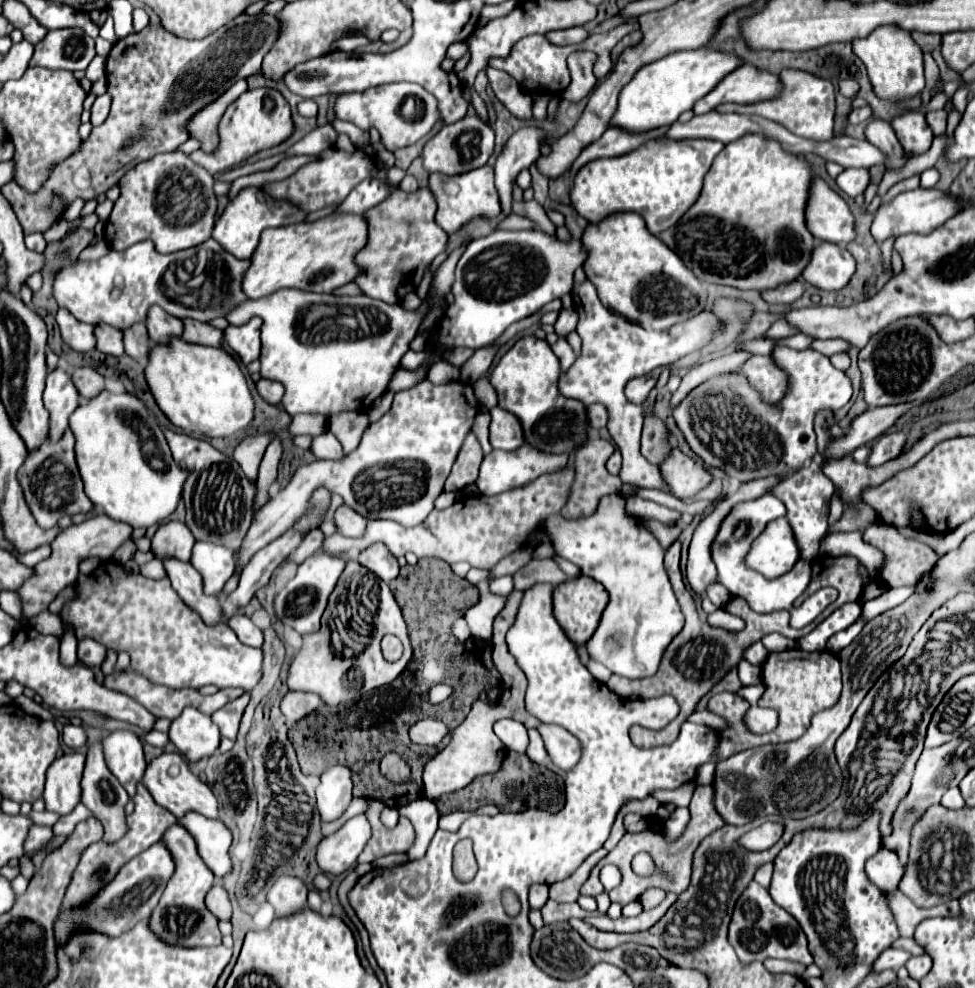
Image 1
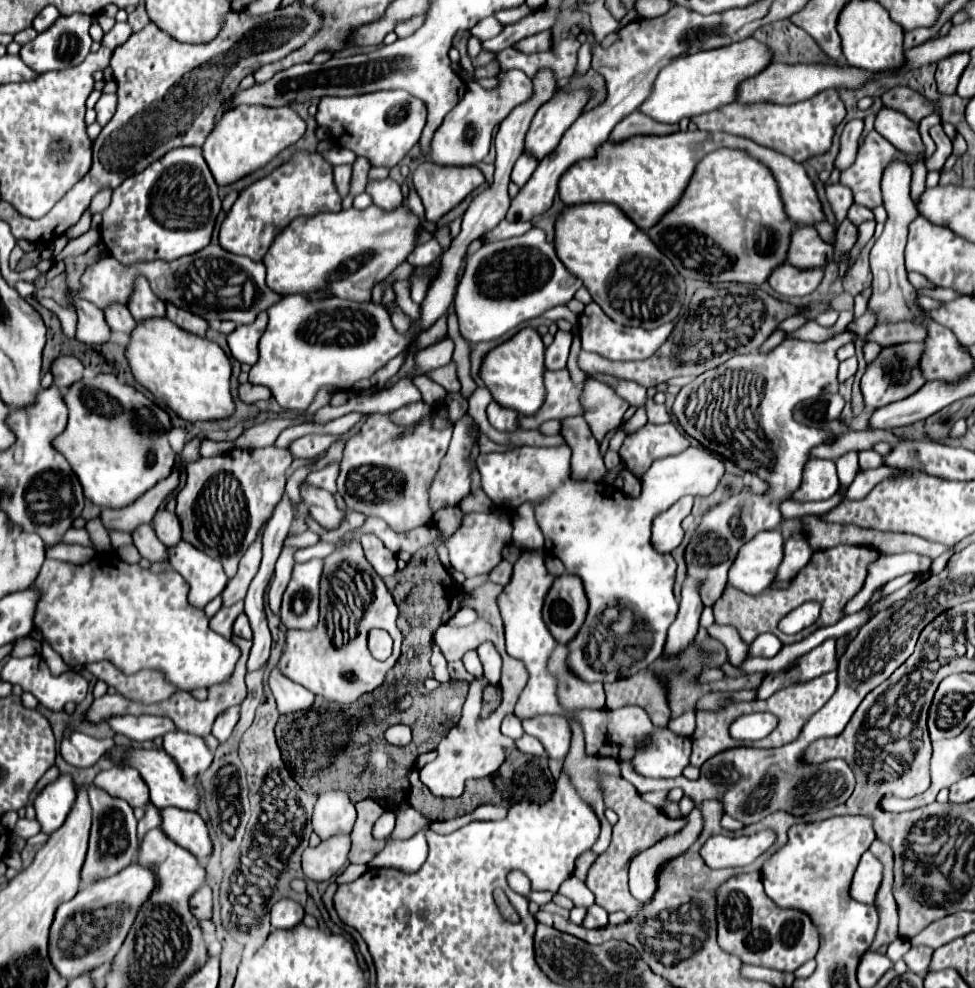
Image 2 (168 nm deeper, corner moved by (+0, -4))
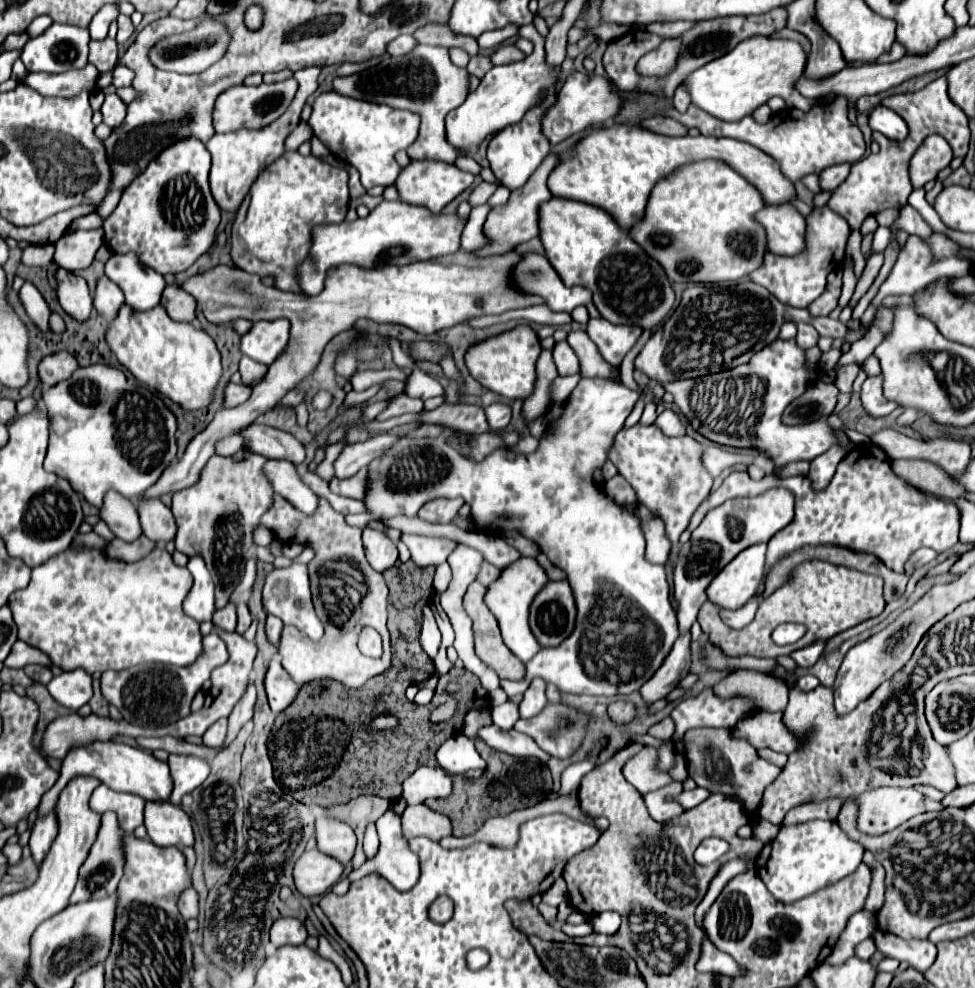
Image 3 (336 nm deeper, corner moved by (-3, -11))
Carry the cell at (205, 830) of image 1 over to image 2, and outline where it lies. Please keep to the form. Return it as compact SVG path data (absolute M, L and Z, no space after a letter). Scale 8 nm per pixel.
M169 807L161 811L161 831L177 845L191 851L199 861L211 855L211 839L205 821L197 811Z

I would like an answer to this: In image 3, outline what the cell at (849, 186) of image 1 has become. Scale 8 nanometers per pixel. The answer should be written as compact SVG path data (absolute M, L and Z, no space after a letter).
M828 206L814 208L806 220L808 220L808 252L804 256L794 258L776 256L768 252L768 256L764 256L764 268L760 268L760 272L752 272L750 276L756 284L772 292L780 302L796 308L808 308L824 292L826 276L832 270L840 268L844 262L846 240L850 236L848 222Z

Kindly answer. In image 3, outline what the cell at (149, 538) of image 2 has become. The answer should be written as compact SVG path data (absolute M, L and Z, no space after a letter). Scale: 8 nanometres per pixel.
M108 492L104 498L104 508L100 510L100 518L110 526L116 538L130 542L142 536L138 512L130 500L124 500L118 492Z

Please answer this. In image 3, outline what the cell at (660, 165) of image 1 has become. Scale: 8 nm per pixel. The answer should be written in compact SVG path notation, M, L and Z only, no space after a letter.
M614 124L610 128L590 132L574 148L576 156L572 156L572 160L564 160L564 164L560 164L560 168L556 168L556 172L552 172L552 176L548 178L548 188L552 196L598 206L612 214L622 230L630 230L644 218L646 204L656 182L674 174L684 164L706 158L724 160L734 170L738 170L738 174L744 174L750 184L760 188L764 200L772 206L792 204L792 200L796 198L794 184L782 174L780 164L772 156L764 154L760 148L748 142L734 138L716 138L702 134L666 138L656 136L654 132L644 132L644 128L640 126Z

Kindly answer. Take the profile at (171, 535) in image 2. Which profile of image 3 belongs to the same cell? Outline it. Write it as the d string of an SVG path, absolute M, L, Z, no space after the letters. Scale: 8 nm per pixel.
M140 500L140 524L144 536L148 536L152 542L170 542L176 536L176 520L168 506L164 506L160 500Z

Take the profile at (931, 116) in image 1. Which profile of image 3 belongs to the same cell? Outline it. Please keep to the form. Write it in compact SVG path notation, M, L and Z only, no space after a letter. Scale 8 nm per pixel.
M928 136L924 144L916 150L916 156L912 158L910 172L912 172L912 186L922 188L926 182L936 180L938 172L946 166L950 166L954 154L950 144L942 136Z

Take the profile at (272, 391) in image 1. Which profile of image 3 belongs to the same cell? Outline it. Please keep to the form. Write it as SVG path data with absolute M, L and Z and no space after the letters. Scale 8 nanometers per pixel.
M228 384L226 386L226 400L224 400L224 406L226 408L232 408L232 406L238 406L238 404L244 404L252 394L252 388L244 386L244 384Z

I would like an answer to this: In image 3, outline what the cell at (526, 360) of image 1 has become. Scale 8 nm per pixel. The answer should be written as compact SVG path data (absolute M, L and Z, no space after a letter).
M520 324L510 332L504 332L496 338L488 338L488 340L472 346L466 354L466 366L472 374L472 378L476 378L484 388L488 388L512 402L514 400L524 402L534 392L536 360L540 358L540 354L542 354L542 346L540 346L536 332L530 326Z

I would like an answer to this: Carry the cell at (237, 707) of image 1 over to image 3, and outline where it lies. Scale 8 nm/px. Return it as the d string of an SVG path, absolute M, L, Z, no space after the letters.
M220 718L202 736L204 738L204 746L208 746L208 748L220 748L224 744L224 740L226 740L226 732L228 732L228 718Z

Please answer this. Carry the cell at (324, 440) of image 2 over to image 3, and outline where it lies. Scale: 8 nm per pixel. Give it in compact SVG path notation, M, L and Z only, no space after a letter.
M252 424L250 428L244 428L240 436L250 440L250 450L256 454L276 458L276 460L288 460L292 464L304 462L306 446L288 432L282 432L270 426Z

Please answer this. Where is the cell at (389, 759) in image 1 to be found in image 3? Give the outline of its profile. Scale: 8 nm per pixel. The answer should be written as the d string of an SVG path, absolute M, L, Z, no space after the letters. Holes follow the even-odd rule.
M478 740L478 750L488 764L486 772L478 780L456 778L452 796L448 796L444 800L426 800L424 802L430 810L446 814L450 818L454 836L472 834L482 826L482 822L486 818L498 816L498 814L502 816L512 810L520 810L520 808L528 808L528 806L536 806L538 802L546 800L552 794L550 770L546 764L538 762L536 758L530 758L530 760L516 758L516 756L510 756L510 754L490 748L482 740ZM458 800L460 800L460 808L458 808Z

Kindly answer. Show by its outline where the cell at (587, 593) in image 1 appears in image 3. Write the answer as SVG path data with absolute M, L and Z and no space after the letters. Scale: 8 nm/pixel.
M568 580L550 582L532 602L530 624L542 646L562 644L576 624L576 602Z

